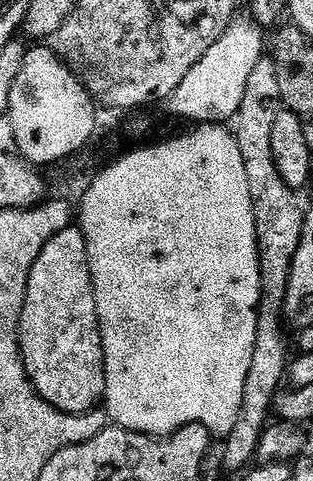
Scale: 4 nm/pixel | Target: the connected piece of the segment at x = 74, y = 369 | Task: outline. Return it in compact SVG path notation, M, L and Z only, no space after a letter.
M70 230L57 234L42 249L42 255L38 258L36 282L39 282L38 322L42 325L42 350L46 353L42 358L42 367L38 370L37 381L40 383L41 393L59 410L93 411L107 397L108 385L106 386L106 362L102 359L102 334L98 331L97 300L99 299L96 297L92 274L88 269L86 235Z

